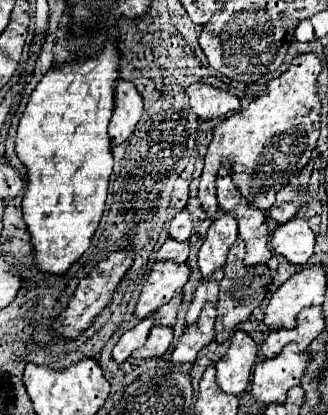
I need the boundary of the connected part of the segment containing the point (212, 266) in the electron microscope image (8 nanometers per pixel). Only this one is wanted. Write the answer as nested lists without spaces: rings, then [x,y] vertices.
[[[219,215],[217,221],[211,223],[205,241],[197,255],[197,265],[201,269],[203,279],[209,279],[217,269],[225,265],[227,251],[237,239],[237,221],[233,215]]]

